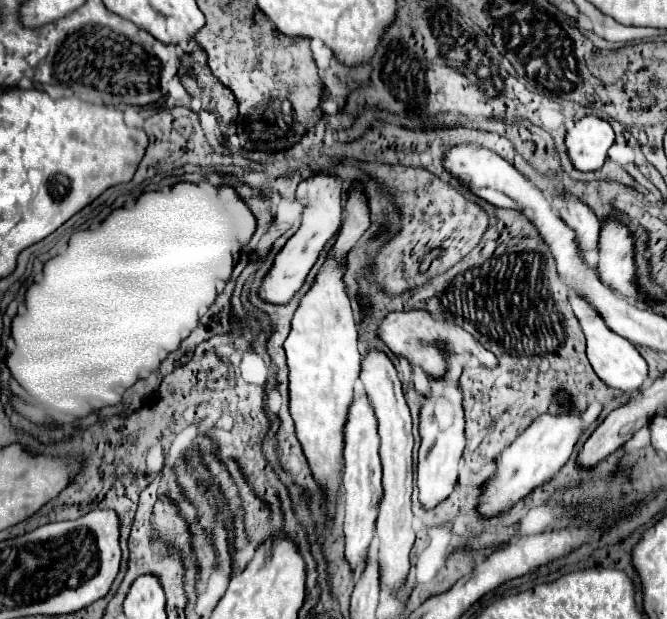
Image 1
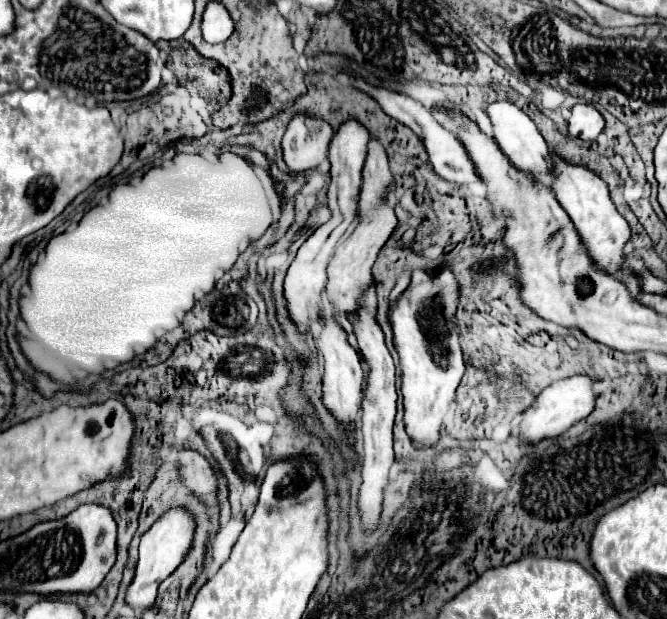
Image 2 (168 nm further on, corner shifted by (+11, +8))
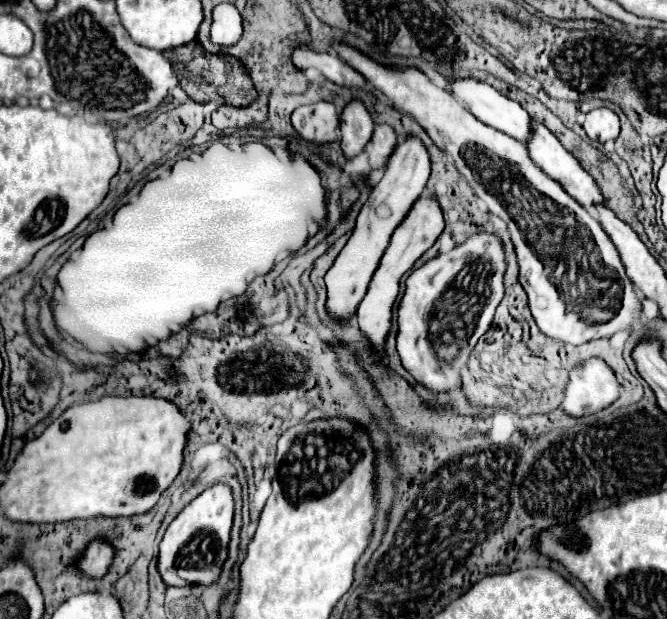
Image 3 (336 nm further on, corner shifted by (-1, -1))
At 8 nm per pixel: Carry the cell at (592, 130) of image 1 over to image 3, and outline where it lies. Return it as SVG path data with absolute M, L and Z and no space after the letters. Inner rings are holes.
M598 107L598 109L592 109L586 113L584 131L592 141L606 143L620 135L620 119L612 109Z

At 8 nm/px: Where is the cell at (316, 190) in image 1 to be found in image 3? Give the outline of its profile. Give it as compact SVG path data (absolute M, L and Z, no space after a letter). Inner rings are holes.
M318 101L312 105L298 107L292 113L292 125L306 141L330 143L338 137L336 129L340 125L340 117L332 103Z

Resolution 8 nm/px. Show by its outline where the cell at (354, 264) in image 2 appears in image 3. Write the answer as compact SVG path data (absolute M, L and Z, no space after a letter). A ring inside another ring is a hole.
M376 123L372 139L366 145L370 167L382 171L384 169L384 159L388 159L394 145L396 145L394 129L388 123Z

